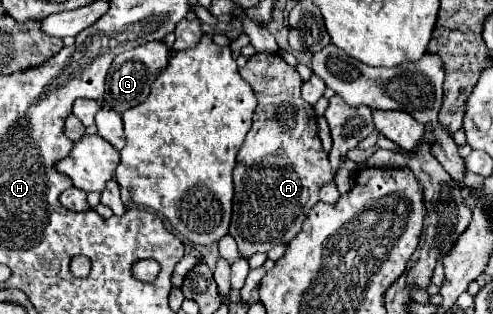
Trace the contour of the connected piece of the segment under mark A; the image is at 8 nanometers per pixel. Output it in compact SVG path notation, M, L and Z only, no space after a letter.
M255 53L241 69L241 77L257 95L257 109L233 169L235 197L229 235L235 237L239 255L249 259L273 245L287 245L301 231L301 225L319 201L319 189L333 181L329 157L317 135L313 107L301 97L301 77L279 53Z

